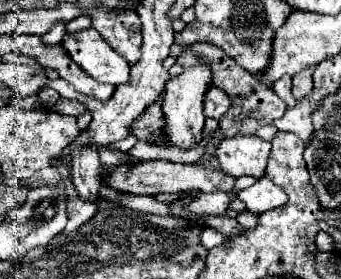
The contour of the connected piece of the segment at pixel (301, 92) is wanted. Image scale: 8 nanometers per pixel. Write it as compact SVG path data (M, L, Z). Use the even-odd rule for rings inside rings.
M306 68L302 70L300 74L294 76L294 84L292 84L292 94L296 100L304 98L304 96L310 96L314 92L314 86L312 86L312 68Z

